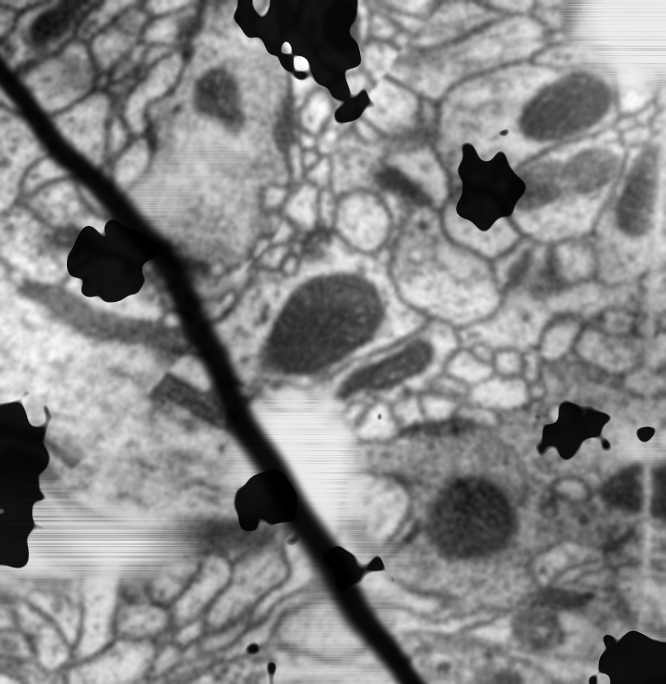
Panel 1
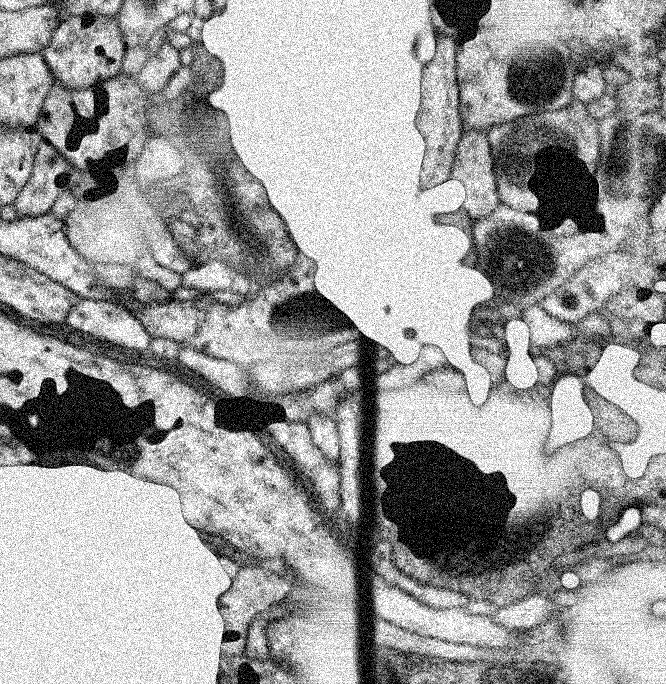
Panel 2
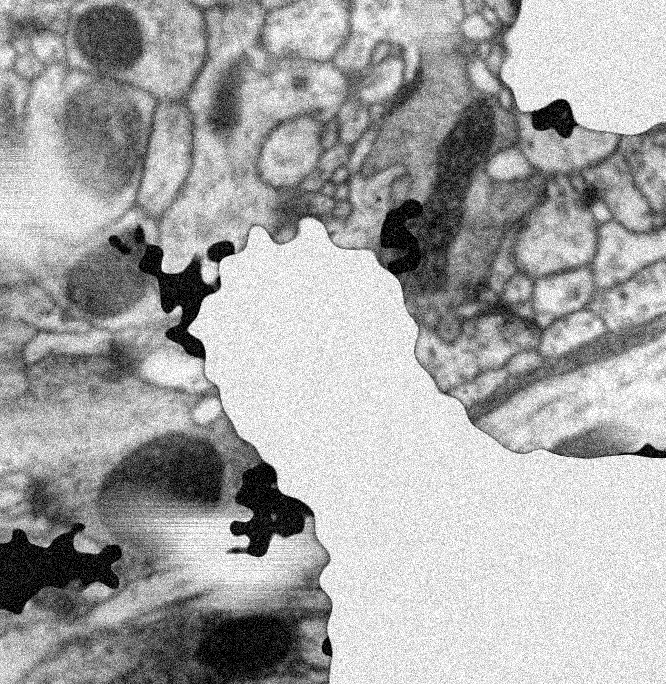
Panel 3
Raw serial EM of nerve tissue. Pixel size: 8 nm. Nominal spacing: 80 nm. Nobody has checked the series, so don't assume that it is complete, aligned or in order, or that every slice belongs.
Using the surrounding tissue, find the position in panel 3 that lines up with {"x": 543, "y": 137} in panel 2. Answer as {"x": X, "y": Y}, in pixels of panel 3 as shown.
{"x": 89, "y": 112}

